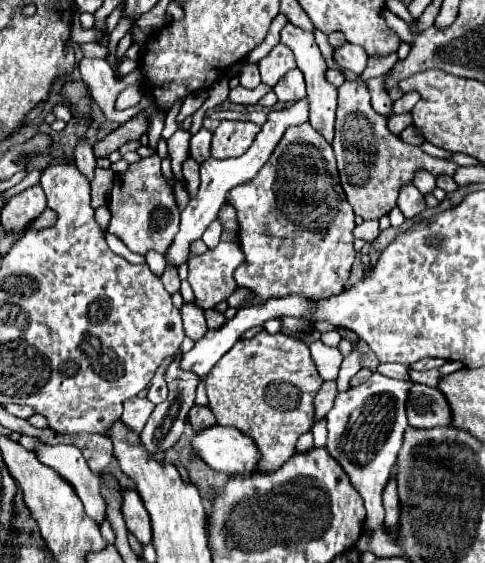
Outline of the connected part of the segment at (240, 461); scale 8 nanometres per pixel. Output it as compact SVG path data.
M220 424L202 428L194 434L192 448L212 470L228 476L248 476L256 470L256 444L236 428Z

